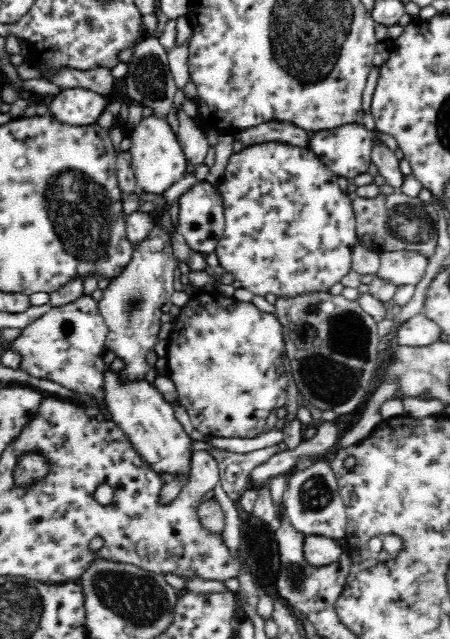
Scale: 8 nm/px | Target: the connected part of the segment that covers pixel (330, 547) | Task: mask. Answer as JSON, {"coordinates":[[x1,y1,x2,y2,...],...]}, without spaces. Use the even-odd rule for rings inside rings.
{"coordinates":[[305,536,301,544,305,563,313,569,337,563,339,556,343,553,338,540,326,536]]}

